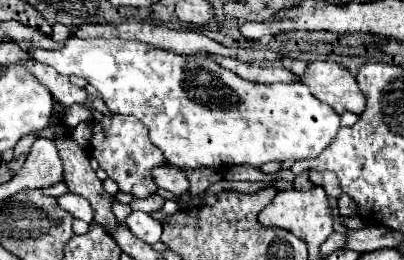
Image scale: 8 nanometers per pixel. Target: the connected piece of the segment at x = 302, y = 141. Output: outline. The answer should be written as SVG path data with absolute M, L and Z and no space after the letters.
M70 36L62 48L58 50L34 50L30 54L32 58L36 58L38 62L44 62L52 68L56 68L60 74L64 76L82 76L88 84L92 84L104 98L104 104L108 106L110 112L114 114L132 114L136 118L140 118L140 122L144 122L150 130L150 140L164 152L166 160L182 170L196 170L196 168L228 168L228 166L262 166L266 162L286 162L286 160L308 160L308 158L318 158L322 150L326 150L332 140L336 138L338 130L340 130L340 116L332 110L332 106L320 102L318 98L314 98L308 90L306 84L302 82L292 82L292 84L256 84L256 82L248 82L244 78L240 78L238 74L232 74L232 70L216 64L210 56L206 54L176 54L172 50L166 48L158 48L158 46L150 46L144 42L132 42L132 40L122 40L122 38L76 38Z

